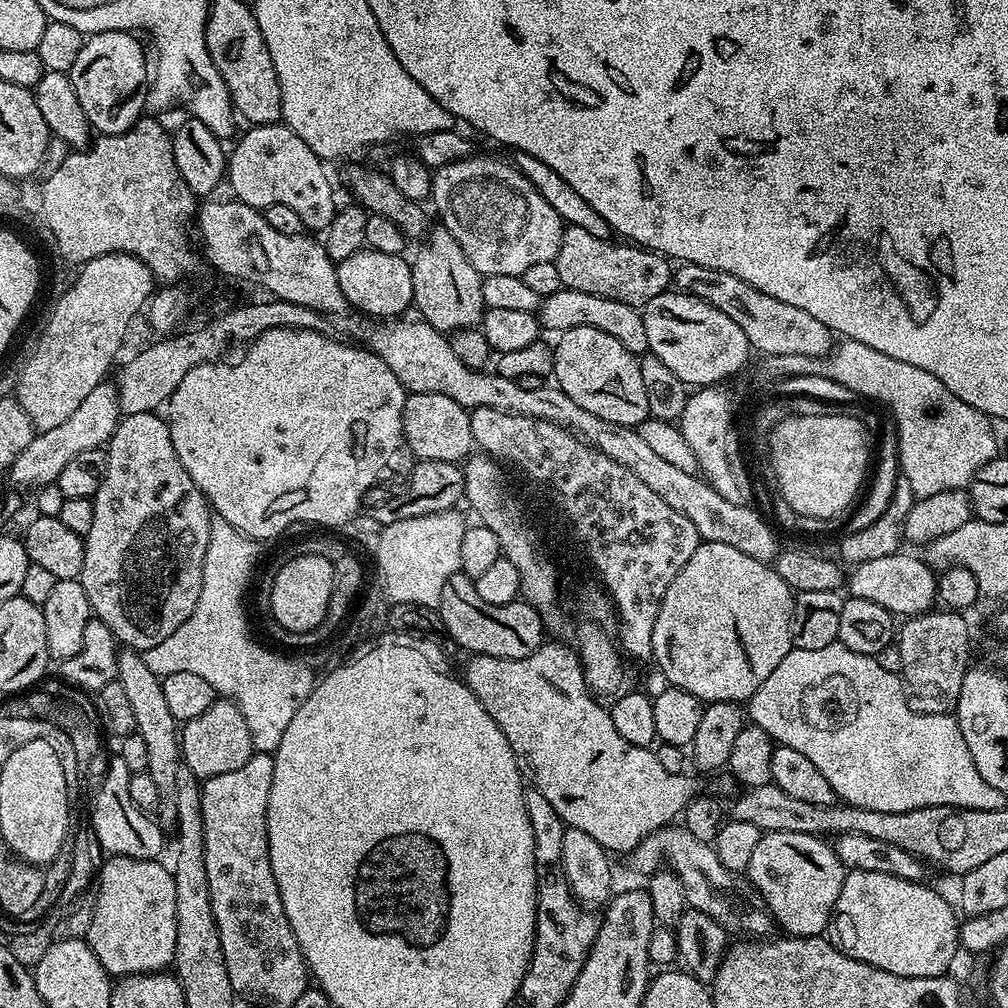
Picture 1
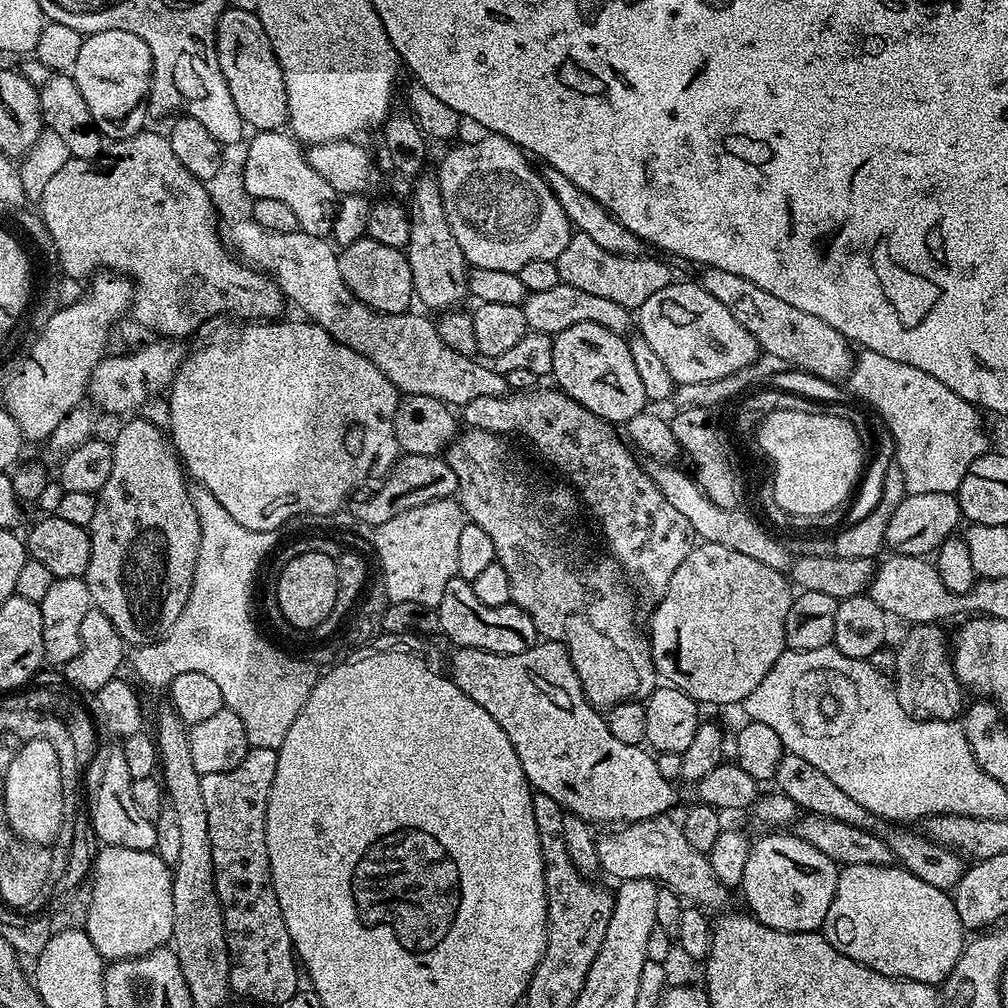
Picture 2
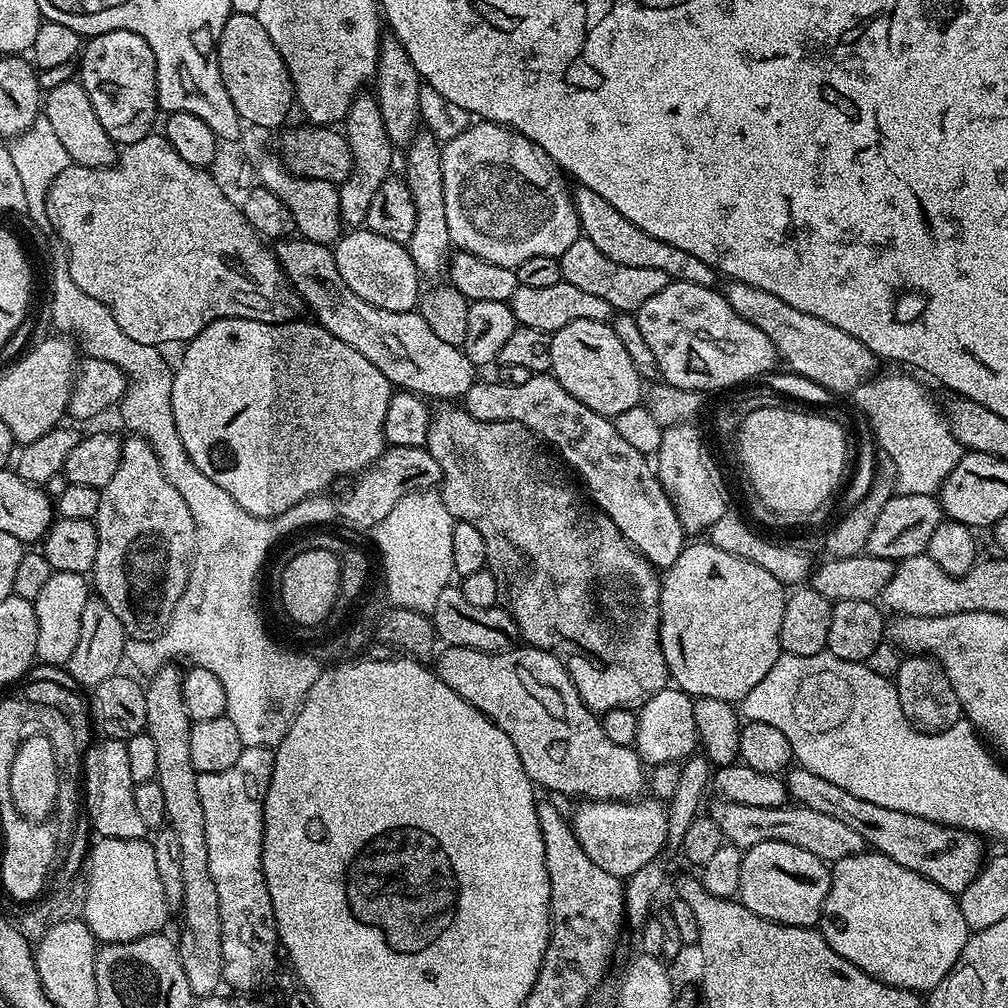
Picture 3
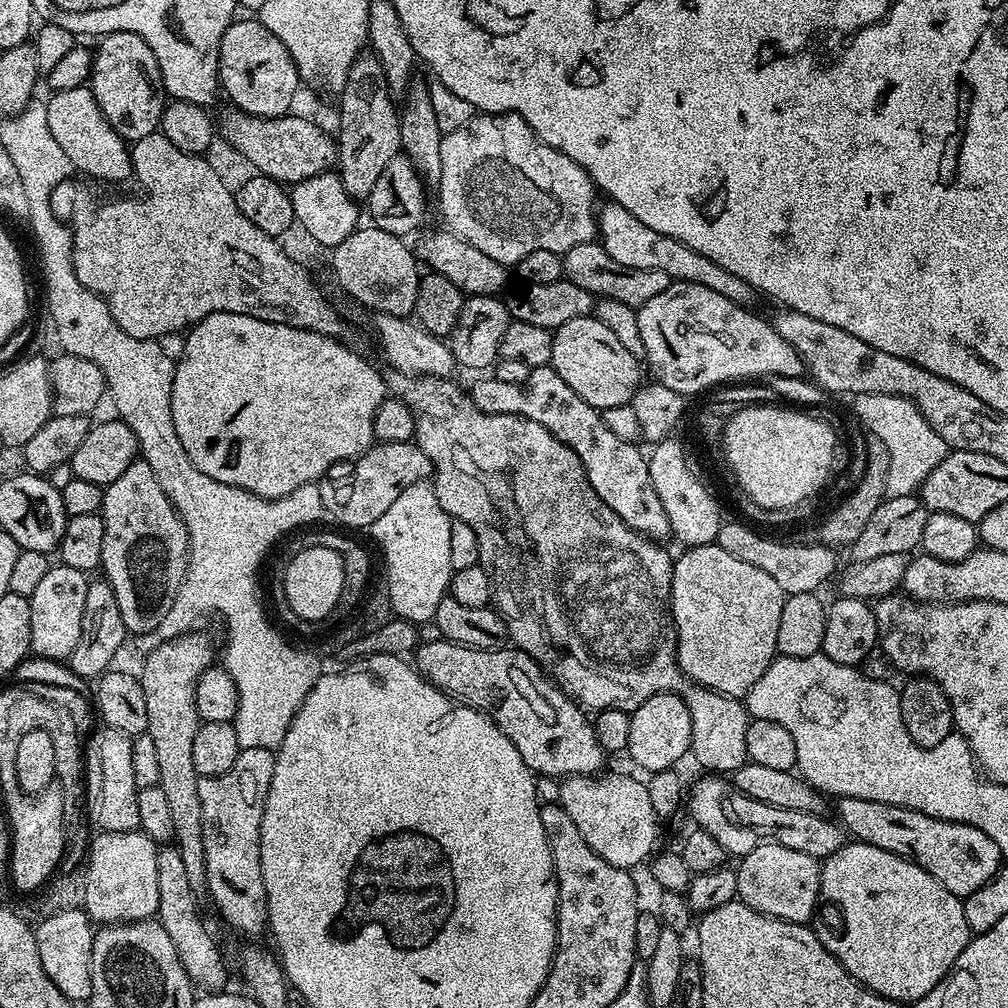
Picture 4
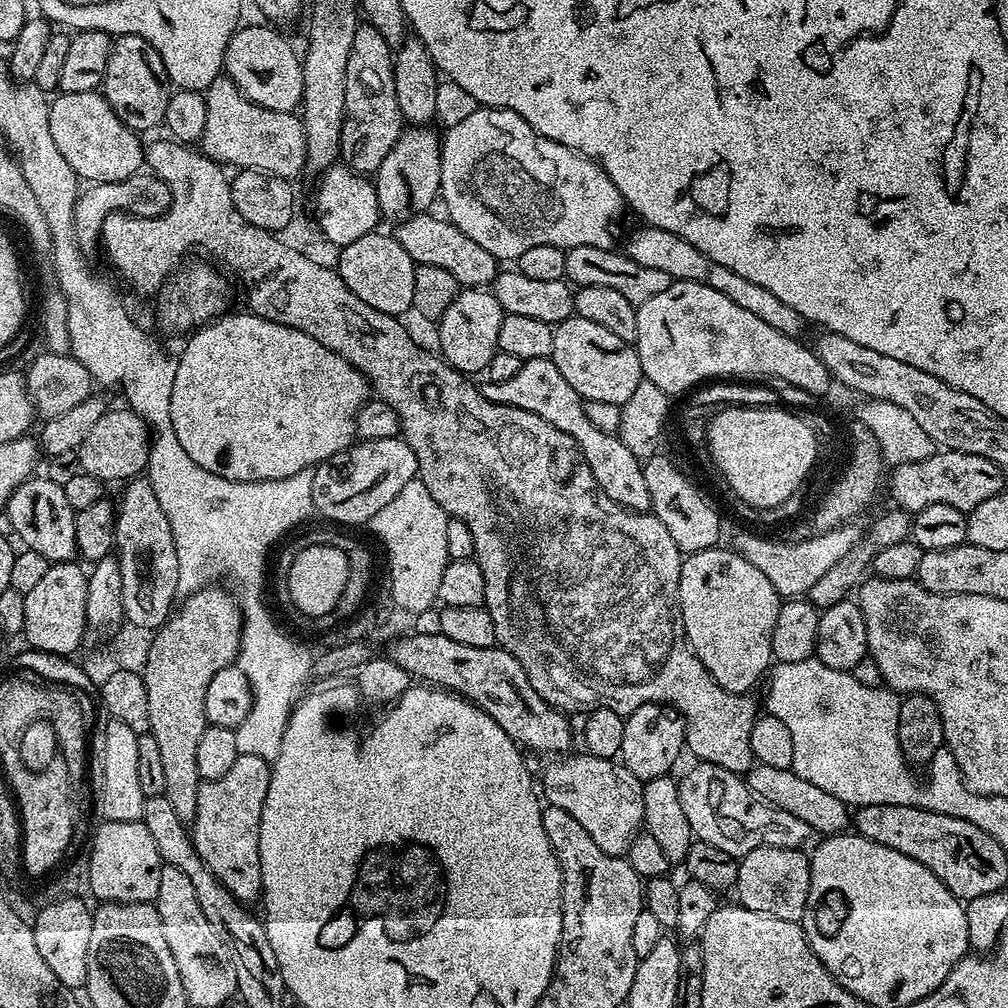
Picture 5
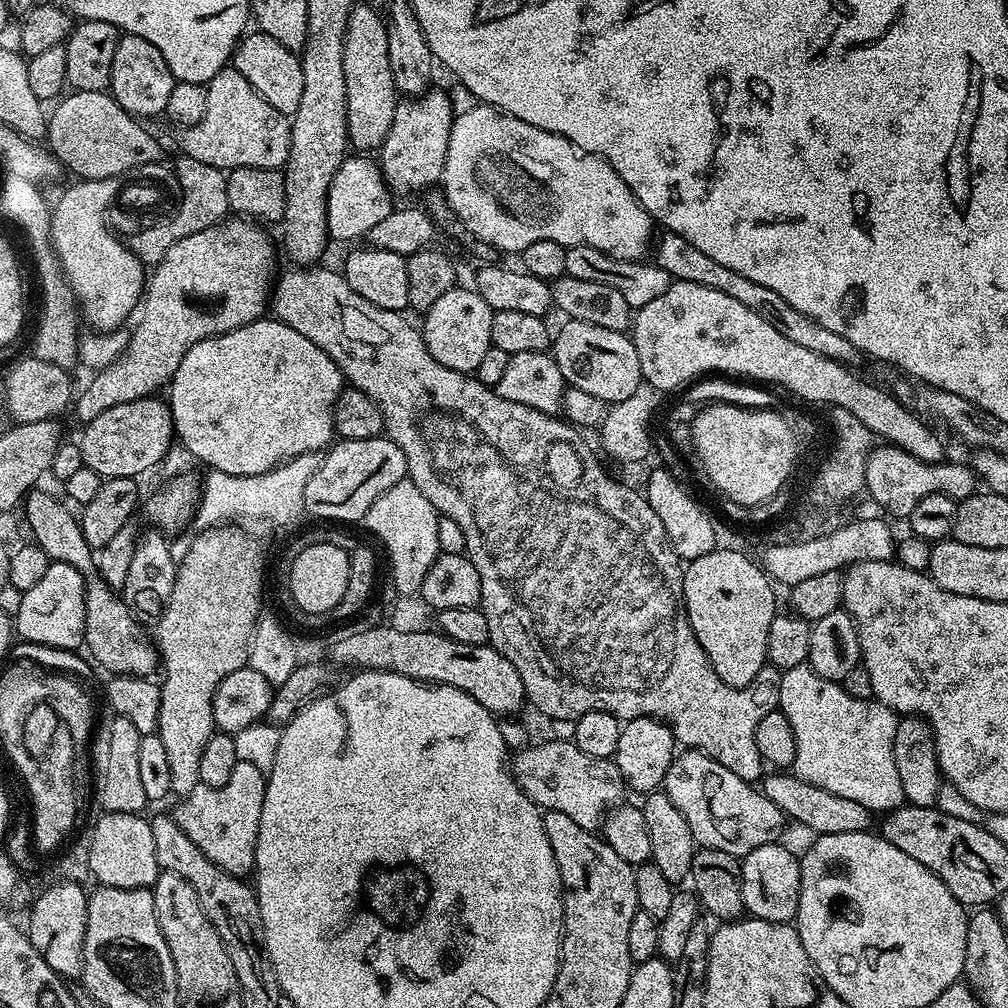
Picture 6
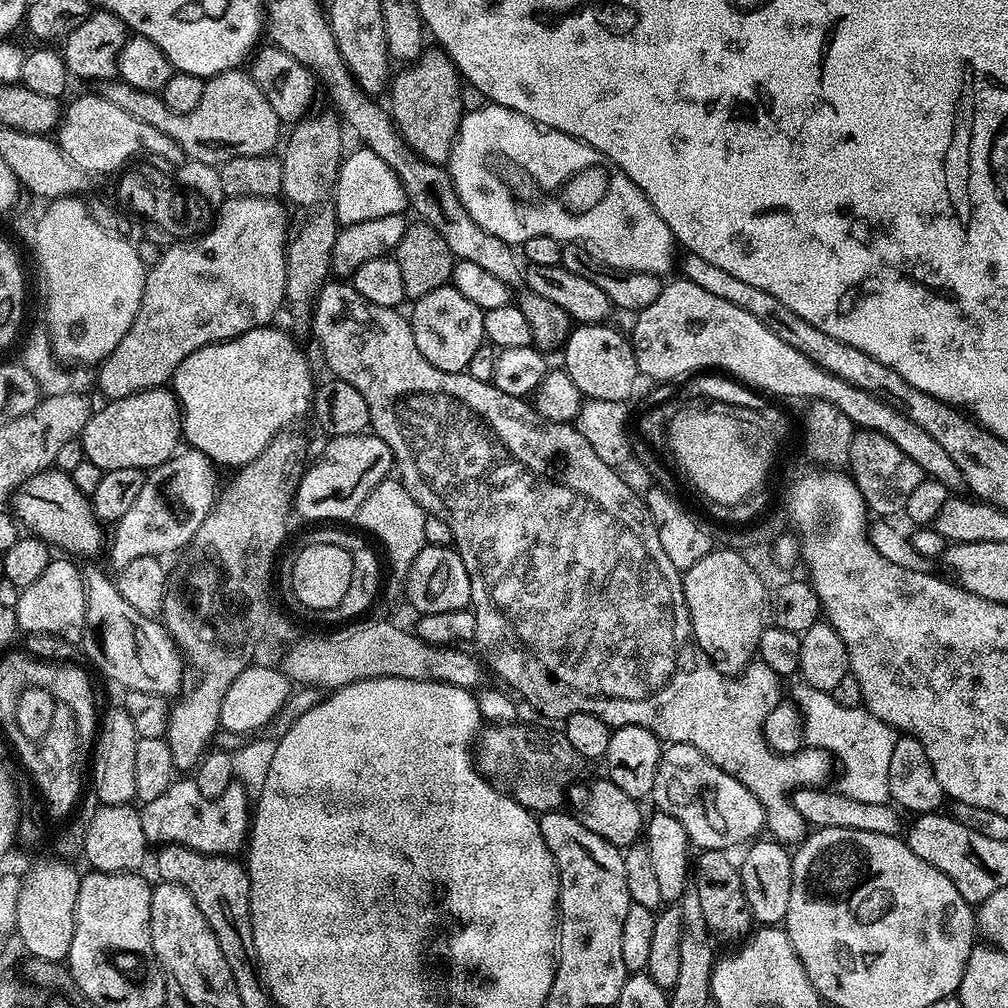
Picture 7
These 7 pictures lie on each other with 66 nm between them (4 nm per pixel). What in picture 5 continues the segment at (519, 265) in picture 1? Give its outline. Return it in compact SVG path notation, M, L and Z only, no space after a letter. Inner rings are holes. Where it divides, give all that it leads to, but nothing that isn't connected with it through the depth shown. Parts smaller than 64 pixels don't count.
M477 106L474 114L470 114L462 122L458 122L458 126L447 129L443 133L440 145L439 199L442 204L444 200L444 208L448 211L445 212L447 219L451 220L454 226L458 226L458 230L462 230L462 234L466 234L466 238L471 238L474 242L478 242L478 246L490 250L490 254L494 254L494 258L498 262L504 262L504 260L515 262L525 250L530 250L533 246L558 246L565 250L574 246L598 246L599 248L615 249L617 247L616 223L619 222L620 215L626 212L626 205L618 186L614 186L614 182L610 182L606 170L602 170L595 160L580 155L573 148L567 148L564 144L538 135L514 110L483 106Z

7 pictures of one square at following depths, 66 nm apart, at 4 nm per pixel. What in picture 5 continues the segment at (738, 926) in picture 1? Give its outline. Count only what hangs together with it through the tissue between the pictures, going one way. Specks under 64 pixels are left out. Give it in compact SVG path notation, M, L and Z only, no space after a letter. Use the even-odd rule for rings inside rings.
M587 752L580 754L568 754L552 763L544 772L545 788L542 788L548 798L547 803L560 810L564 810L582 828L586 834L593 839L602 850L611 856L625 855L633 838L639 833L644 821L644 803L642 802L643 781L636 775L626 770L621 761L602 758L591 755Z

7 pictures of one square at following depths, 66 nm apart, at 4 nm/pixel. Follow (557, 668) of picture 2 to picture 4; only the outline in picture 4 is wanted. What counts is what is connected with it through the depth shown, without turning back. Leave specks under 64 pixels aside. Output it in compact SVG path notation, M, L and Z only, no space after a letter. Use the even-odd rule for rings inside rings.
M425 639L417 647L414 653L416 671L441 691L451 694L457 701L490 717L500 727L502 734L506 734L506 738L510 738L510 742L514 742L518 754L522 754L522 762L526 762L526 766L532 769L533 773L539 774L541 777L544 775L567 778L591 776L604 768L602 766L606 759L606 753L596 737L593 721L589 717L588 720L584 717L585 709L577 704L560 687L559 683L553 682L548 673L539 664L535 664L525 652L512 646L501 646L495 650L489 650L455 644L453 640L435 639Z

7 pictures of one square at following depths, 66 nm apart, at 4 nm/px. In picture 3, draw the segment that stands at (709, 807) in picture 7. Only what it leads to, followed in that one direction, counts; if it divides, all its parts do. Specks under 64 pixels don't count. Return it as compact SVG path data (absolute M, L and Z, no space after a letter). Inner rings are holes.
M716 802L710 809L710 815L716 820L725 841L741 850L758 846L758 842L781 840L807 850L825 862L835 862L847 856L862 854L866 850L864 839L851 826L845 826L843 822L837 822L819 810L799 806L763 808L742 806L738 802Z

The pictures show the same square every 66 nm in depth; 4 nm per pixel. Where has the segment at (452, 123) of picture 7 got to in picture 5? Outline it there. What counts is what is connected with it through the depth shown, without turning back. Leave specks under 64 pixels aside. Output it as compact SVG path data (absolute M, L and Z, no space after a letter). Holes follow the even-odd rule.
M408 126L401 131L398 142L382 158L382 166L374 173L378 194L380 215L385 221L409 220L420 212L429 211L440 195L440 145L441 137L436 136L435 127Z

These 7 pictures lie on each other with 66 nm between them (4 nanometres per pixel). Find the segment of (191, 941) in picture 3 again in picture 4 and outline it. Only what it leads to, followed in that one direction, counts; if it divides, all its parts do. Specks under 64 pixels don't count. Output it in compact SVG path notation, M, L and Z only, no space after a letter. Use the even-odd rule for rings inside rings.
M203 631L187 632L185 636L174 638L170 642L162 642L162 646L153 648L143 657L144 669L138 672L142 694L146 694L147 736L154 742L154 751L158 757L158 778L162 794L166 794L166 803L170 805L170 818L174 822L172 840L174 846L182 854L182 867L186 870L186 878L197 894L203 893L208 886L206 870L206 850L204 849L204 819L202 818L202 801L198 798L198 782L200 777L194 770L194 734L198 734L202 723L196 709L196 687L201 674L213 667L212 644L203 636Z

